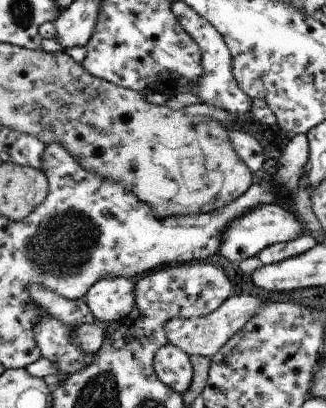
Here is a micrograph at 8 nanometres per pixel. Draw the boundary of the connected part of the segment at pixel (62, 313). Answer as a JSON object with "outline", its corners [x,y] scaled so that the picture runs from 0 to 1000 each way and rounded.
{"outline":[[[107,694],[92,706],[92,721],[98,738],[132,762],[153,767],[163,782],[181,782],[212,801],[282,794],[294,784],[255,733],[212,738],[199,725],[175,723],[138,708],[132,699],[107,699]]]}

